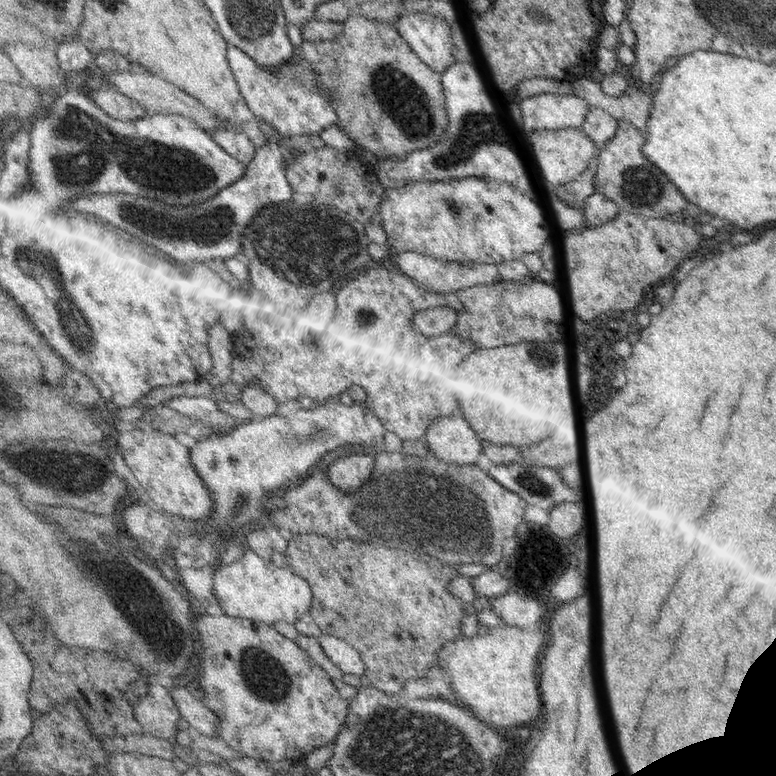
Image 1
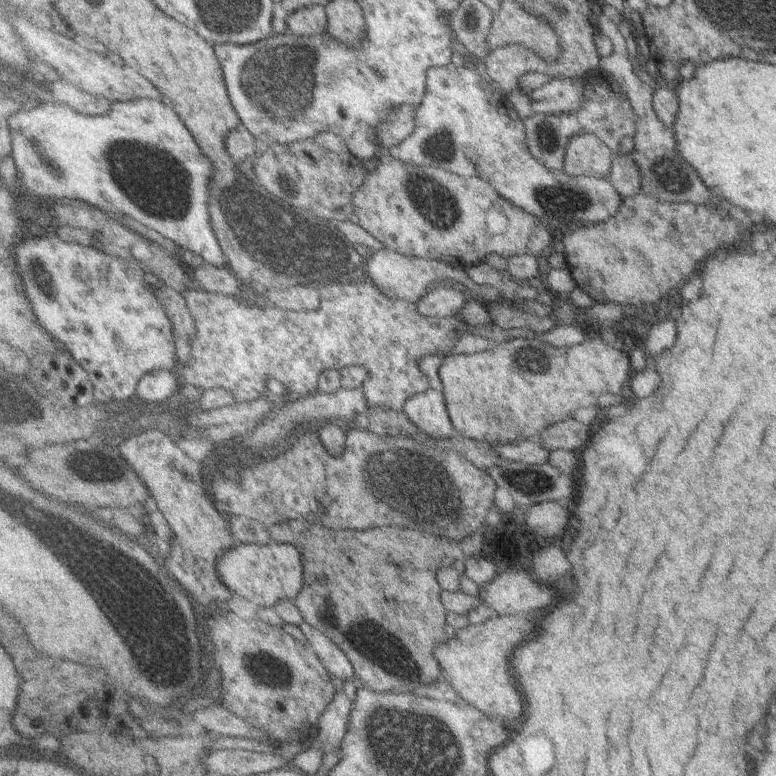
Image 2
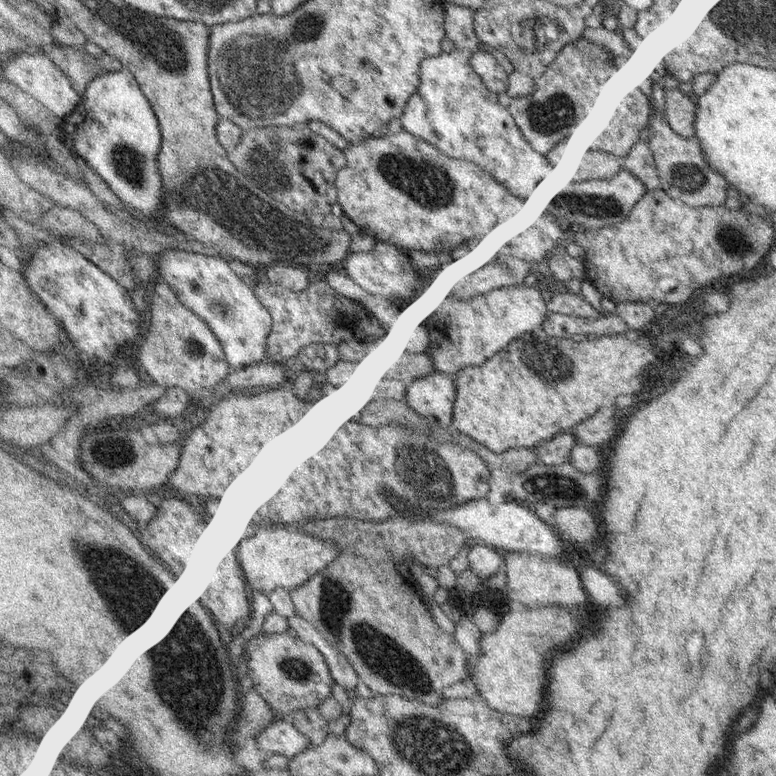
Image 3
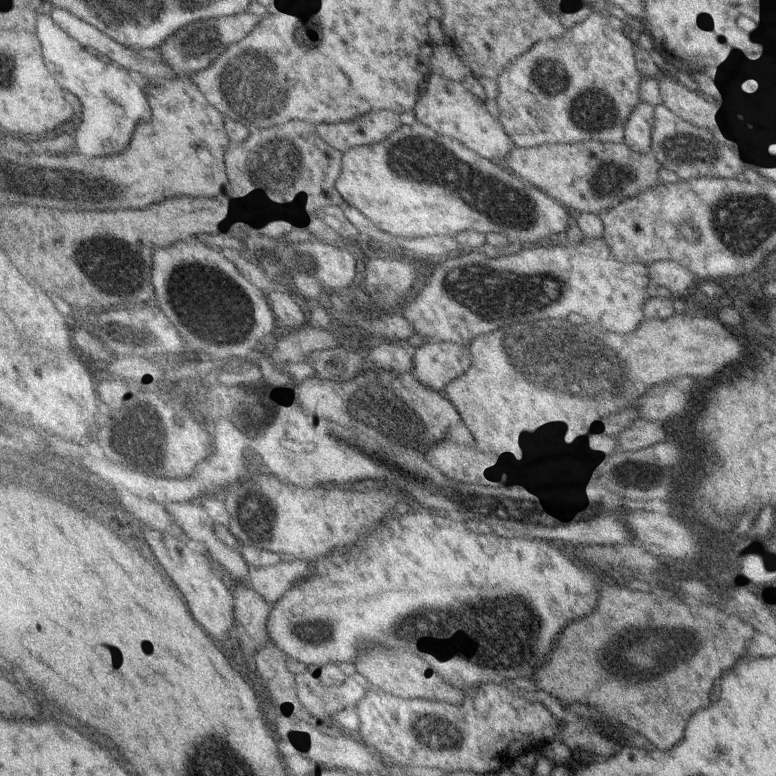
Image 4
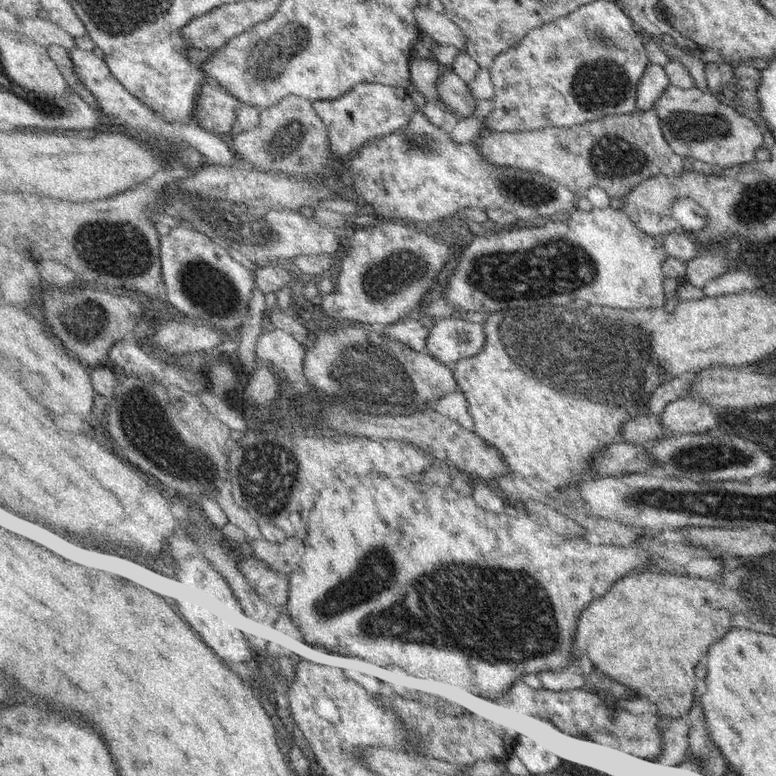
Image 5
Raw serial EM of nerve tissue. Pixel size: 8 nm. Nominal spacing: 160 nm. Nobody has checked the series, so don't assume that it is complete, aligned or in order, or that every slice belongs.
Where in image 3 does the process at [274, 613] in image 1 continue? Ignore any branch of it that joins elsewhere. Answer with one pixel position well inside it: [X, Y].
[277, 557]

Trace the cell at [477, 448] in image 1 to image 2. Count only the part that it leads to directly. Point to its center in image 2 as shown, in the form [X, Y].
[428, 412]

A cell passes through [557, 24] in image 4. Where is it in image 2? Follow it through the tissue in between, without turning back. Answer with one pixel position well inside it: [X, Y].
[514, 26]

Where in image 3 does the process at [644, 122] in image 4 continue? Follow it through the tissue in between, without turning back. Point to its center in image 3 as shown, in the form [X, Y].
[455, 110]

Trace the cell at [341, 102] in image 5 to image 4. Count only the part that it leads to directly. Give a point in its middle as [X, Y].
[375, 128]

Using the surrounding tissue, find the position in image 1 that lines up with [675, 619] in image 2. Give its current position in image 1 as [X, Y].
[665, 625]

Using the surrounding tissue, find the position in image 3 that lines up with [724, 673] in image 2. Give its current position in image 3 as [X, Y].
[734, 681]

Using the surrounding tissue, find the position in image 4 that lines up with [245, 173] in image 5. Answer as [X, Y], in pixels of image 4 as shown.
[241, 182]

